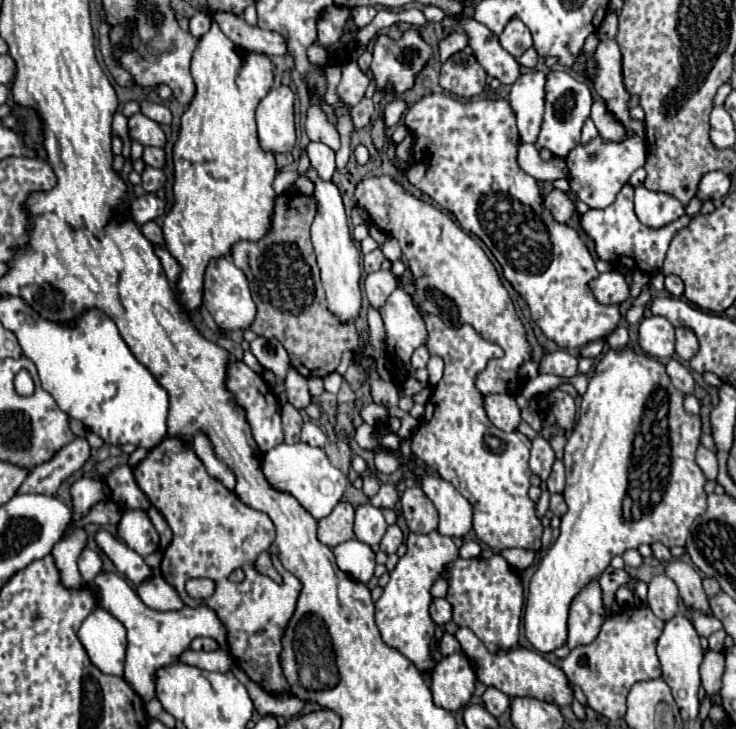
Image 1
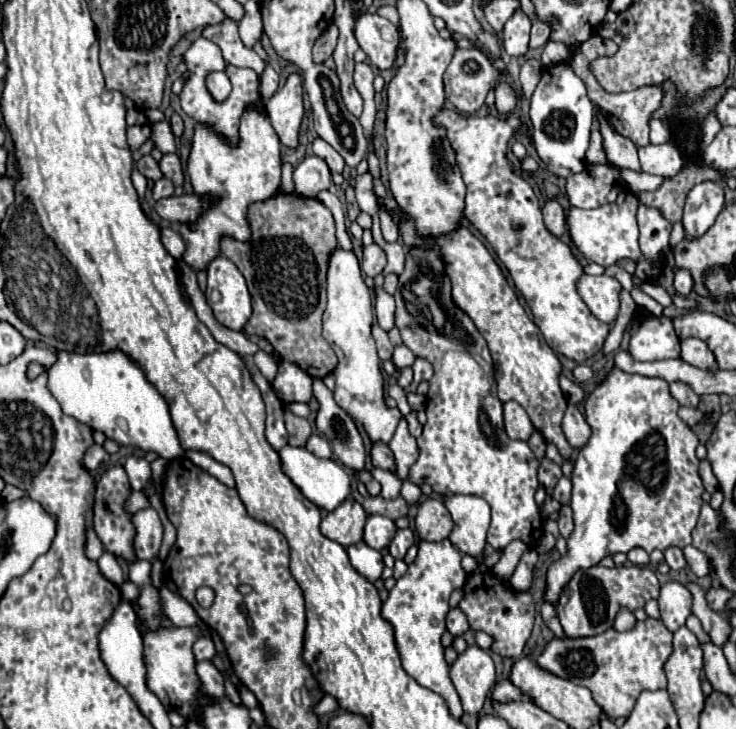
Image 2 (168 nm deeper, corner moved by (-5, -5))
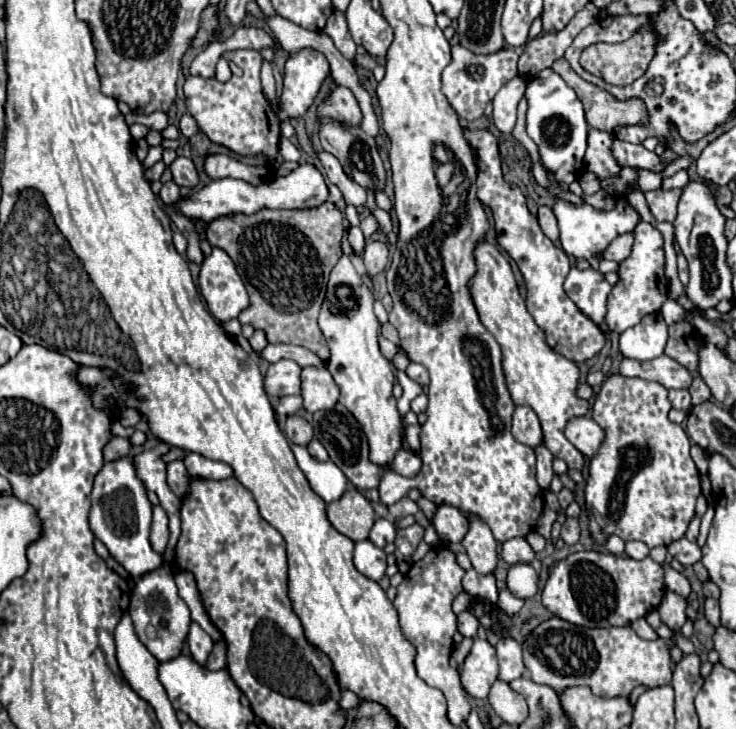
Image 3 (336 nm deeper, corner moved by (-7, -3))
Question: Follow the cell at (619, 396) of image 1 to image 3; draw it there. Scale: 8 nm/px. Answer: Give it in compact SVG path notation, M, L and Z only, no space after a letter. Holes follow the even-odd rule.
M621 374L609 376L601 392L595 396L593 420L605 430L605 442L601 444L597 456L589 462L589 478L585 488L587 510L591 514L591 534L597 544L603 544L605 536L617 534L627 540L641 540L649 548L667 546L685 536L689 520L695 516L695 502L701 494L697 468L689 456L689 436L679 424L669 422L667 412L671 404L667 400L667 390L657 382L647 382L641 378L625 378Z

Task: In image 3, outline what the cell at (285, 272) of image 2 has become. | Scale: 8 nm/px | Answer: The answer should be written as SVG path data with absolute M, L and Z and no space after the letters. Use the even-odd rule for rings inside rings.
M329 200L319 208L311 210L261 210L253 216L245 214L223 216L213 220L207 228L209 244L225 250L231 256L249 292L251 304L239 314L239 322L263 330L271 344L281 342L297 344L315 352L323 360L329 358L329 346L317 326L317 316L321 310L321 302L325 298L329 272L343 254L341 236L343 236L343 214Z

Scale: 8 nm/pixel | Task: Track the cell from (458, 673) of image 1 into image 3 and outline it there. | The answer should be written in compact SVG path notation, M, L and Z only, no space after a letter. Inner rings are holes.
M475 638L471 654L465 658L461 668L461 684L463 688L477 700L485 700L489 688L497 680L499 664L495 648L481 638Z

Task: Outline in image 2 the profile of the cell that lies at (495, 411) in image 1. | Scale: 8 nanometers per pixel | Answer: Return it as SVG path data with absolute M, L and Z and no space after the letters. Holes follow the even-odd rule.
M517 402L503 404L503 422L507 436L513 440L529 440L531 432L535 430L527 412Z

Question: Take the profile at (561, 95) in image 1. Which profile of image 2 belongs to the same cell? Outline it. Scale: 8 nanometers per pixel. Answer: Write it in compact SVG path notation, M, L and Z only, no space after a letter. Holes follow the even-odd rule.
M557 64L543 70L541 82L531 96L531 122L533 122L533 146L547 166L559 178L569 178L585 166L585 152L589 146L589 132L593 124L593 102L587 96L583 80L573 72L569 64Z

